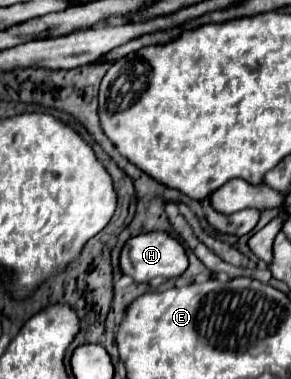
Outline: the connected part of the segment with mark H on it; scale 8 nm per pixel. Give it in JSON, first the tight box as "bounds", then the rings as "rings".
{"bounds":[120,231,188,283],"rings":[[[152,231],[152,233],[142,233],[124,245],[120,253],[120,267],[126,275],[132,275],[136,283],[150,283],[154,277],[172,279],[182,275],[188,269],[188,257],[182,243],[176,237],[164,231]]]}

